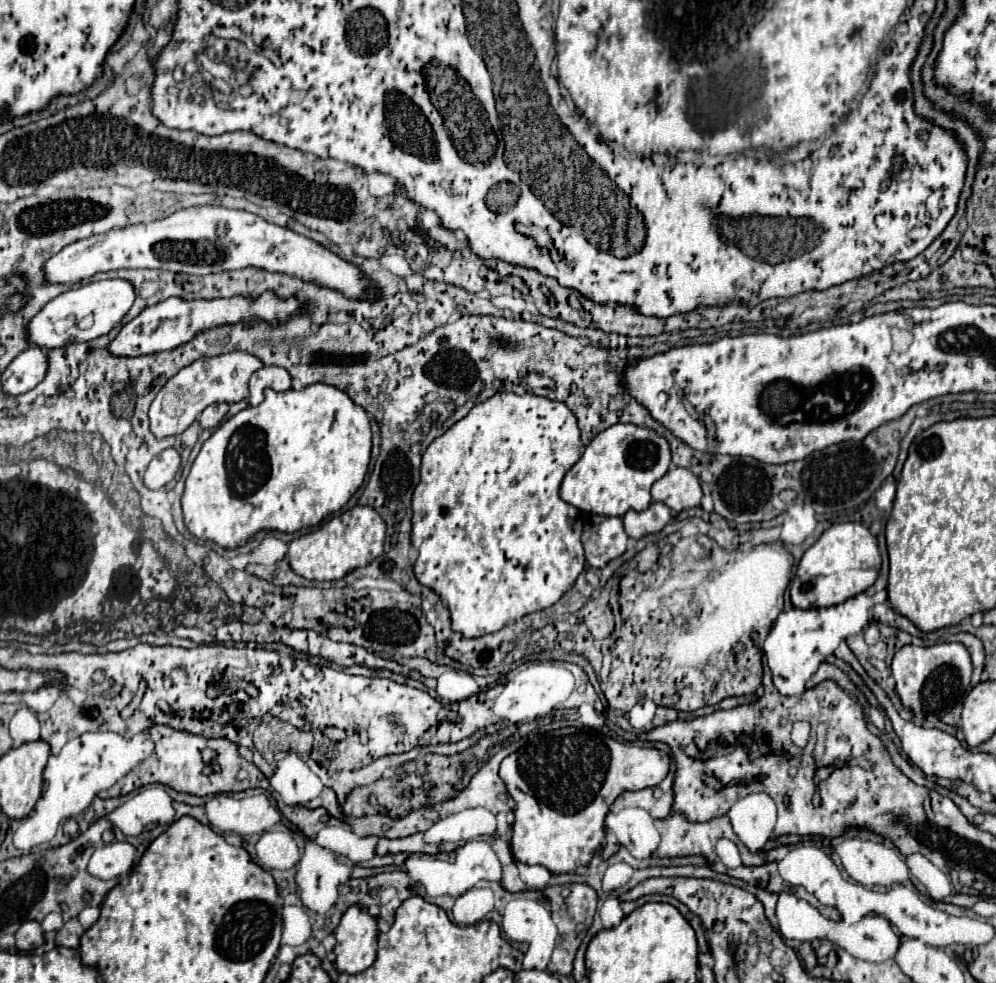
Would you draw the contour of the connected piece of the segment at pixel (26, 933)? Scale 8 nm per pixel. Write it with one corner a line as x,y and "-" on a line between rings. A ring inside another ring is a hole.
24,922
16,932
16,948
20,952
32,952
44,944
44,932
38,922

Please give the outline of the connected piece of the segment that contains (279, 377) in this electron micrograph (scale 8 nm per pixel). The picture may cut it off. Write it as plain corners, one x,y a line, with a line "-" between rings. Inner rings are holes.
278,366
260,368
250,378
250,396
248,396
250,406
258,406
264,400
264,388
272,388
276,392
290,390
292,378
284,368
278,368

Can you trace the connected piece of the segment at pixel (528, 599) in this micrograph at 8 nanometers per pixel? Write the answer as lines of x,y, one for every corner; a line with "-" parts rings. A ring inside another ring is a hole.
498,392
496,396
492,396
490,400
476,404
466,418
462,418
460,422
456,422
448,432
444,432
444,436
440,436
438,440
434,440
428,450
422,454
422,480
418,484
418,488
414,490
414,498
412,498
412,546
418,550
418,558
414,562
414,572
416,578
422,586
432,588
446,604
452,616
452,628
454,632
464,634
466,638
478,638
484,634
492,634
500,628
504,628
506,624
520,620
526,614
534,614
538,610
544,610
552,604
556,604
566,592
568,588
572,588
572,584
576,582
576,578
582,574
586,560
584,560
584,550
582,550
582,526
578,524
580,520
580,510
566,504
560,496
560,482
564,478
564,474
578,462
578,458
582,456
582,442
580,442
580,430
576,424
576,416
570,412
570,408
562,402
554,402
542,396
534,396
534,394
512,394
512,392

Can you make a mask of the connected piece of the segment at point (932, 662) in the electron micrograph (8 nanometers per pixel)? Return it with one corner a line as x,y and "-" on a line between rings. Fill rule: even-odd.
946,642
926,648
904,646
896,652
892,660
892,676
896,680
896,692
906,708
914,712
916,718
926,718
928,714
944,716
958,702
964,700
970,686
972,662
964,644

